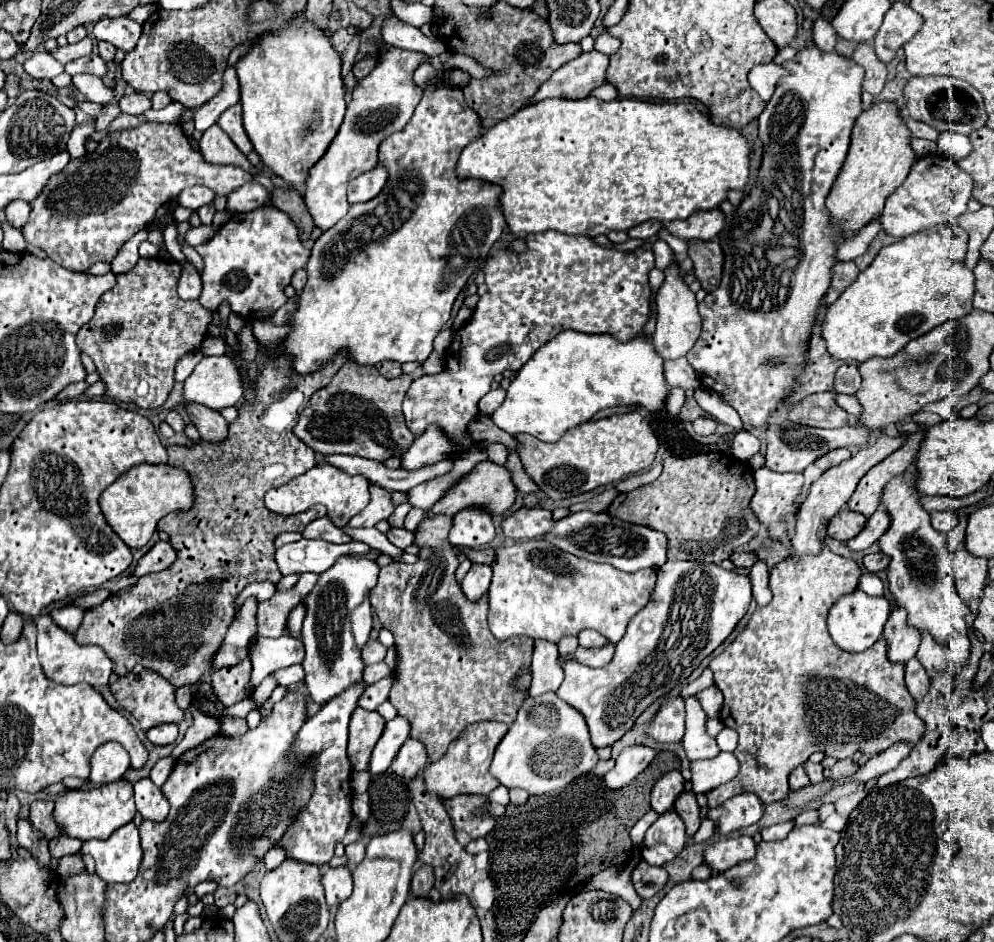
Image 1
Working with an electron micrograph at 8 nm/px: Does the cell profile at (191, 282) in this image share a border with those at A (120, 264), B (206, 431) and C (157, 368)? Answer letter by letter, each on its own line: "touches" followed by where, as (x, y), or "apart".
A: apart
B: apart
C: touches (177, 285)

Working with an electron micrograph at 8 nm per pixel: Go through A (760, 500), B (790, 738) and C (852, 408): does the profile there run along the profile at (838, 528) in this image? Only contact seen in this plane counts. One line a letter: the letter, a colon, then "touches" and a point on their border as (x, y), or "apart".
A: apart
B: touches (831, 521)
C: apart

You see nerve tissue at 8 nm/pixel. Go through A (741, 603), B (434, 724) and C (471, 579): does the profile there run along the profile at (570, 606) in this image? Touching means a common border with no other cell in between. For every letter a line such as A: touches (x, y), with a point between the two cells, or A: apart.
A: touches (641, 609)
B: touches (495, 635)
C: touches (490, 579)

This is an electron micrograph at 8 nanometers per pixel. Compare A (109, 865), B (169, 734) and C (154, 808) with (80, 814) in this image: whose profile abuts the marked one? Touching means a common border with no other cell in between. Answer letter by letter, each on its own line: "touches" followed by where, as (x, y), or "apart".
A: touches (110, 834)
B: apart
C: touches (134, 798)

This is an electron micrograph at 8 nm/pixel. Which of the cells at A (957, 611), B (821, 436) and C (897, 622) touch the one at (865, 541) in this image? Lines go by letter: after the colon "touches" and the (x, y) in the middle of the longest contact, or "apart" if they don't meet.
A: touches (889, 522)
B: apart
C: apart

